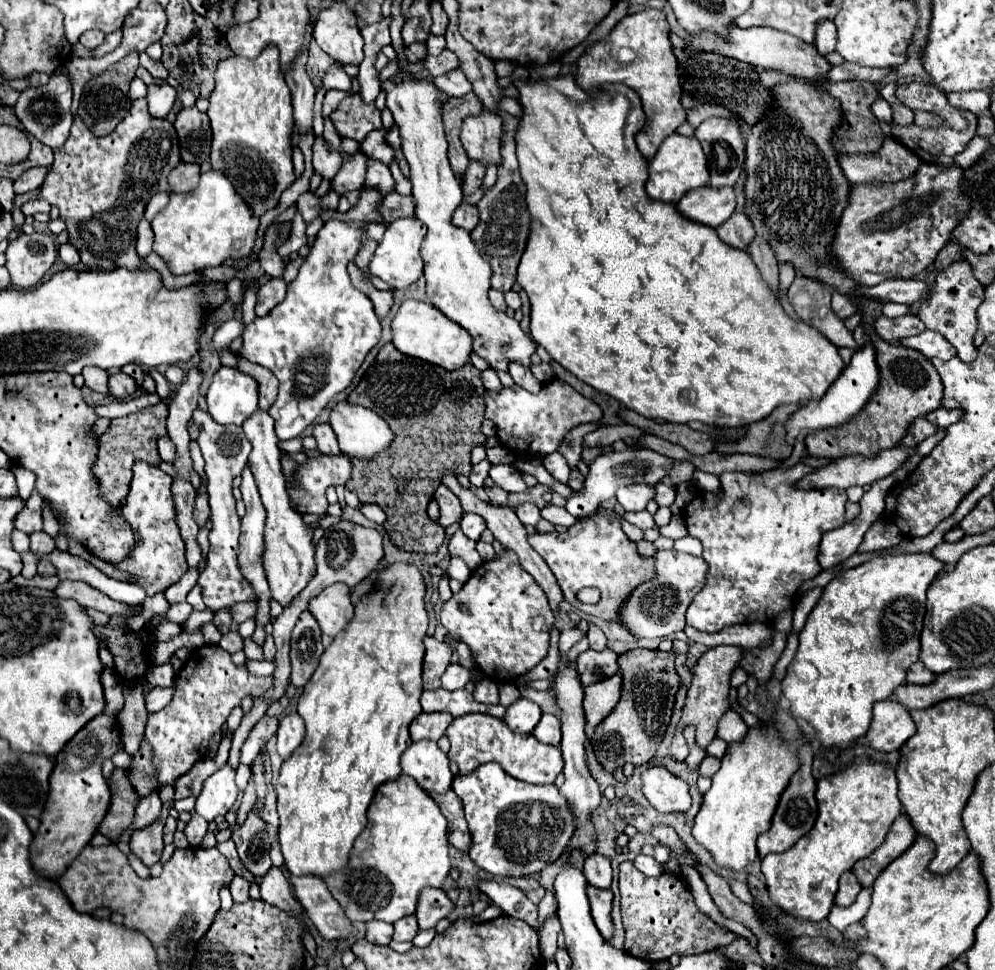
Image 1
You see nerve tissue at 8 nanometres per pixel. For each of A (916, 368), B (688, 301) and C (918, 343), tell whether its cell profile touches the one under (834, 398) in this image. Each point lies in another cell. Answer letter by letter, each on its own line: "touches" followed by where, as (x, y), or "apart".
A: touches (870, 398)
B: touches (826, 390)
C: apart

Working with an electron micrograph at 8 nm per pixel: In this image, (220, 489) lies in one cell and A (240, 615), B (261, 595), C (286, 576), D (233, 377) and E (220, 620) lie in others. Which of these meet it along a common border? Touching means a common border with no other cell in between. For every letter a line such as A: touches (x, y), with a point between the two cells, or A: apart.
A: touches (241, 601)
B: touches (237, 562)
C: touches (249, 443)
D: touches (222, 423)
E: touches (221, 609)

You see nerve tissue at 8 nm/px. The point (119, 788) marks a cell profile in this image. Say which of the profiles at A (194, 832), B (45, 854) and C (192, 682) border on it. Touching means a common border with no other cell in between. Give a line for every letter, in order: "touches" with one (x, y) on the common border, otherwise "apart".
A: apart
B: touches (108, 806)
C: touches (133, 784)

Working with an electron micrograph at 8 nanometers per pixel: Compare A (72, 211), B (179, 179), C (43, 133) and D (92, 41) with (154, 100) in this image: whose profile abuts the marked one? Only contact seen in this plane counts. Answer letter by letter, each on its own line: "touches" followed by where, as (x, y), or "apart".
A: touches (149, 113)
B: apart
C: apart
D: apart

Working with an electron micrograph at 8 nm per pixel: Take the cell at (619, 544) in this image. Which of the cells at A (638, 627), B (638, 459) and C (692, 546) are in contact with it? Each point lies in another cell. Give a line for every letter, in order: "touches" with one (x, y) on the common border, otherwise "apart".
A: touches (634, 587)
B: touches (588, 516)
C: apart

